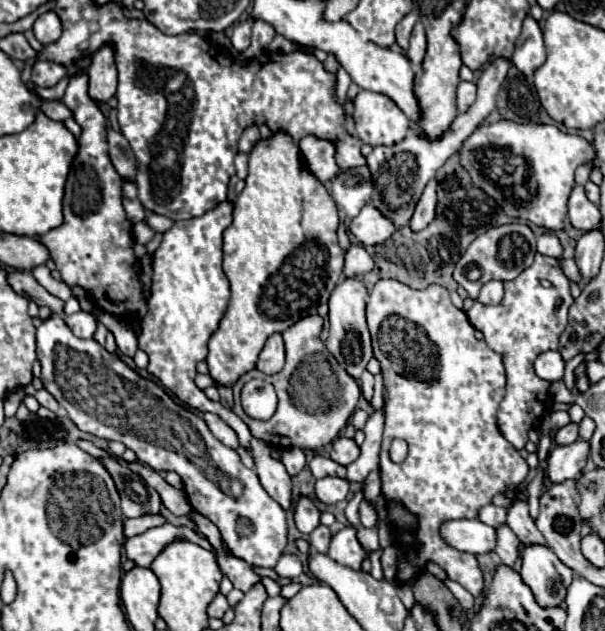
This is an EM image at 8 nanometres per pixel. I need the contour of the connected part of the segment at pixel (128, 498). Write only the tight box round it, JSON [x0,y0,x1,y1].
[98,456,162,518]

